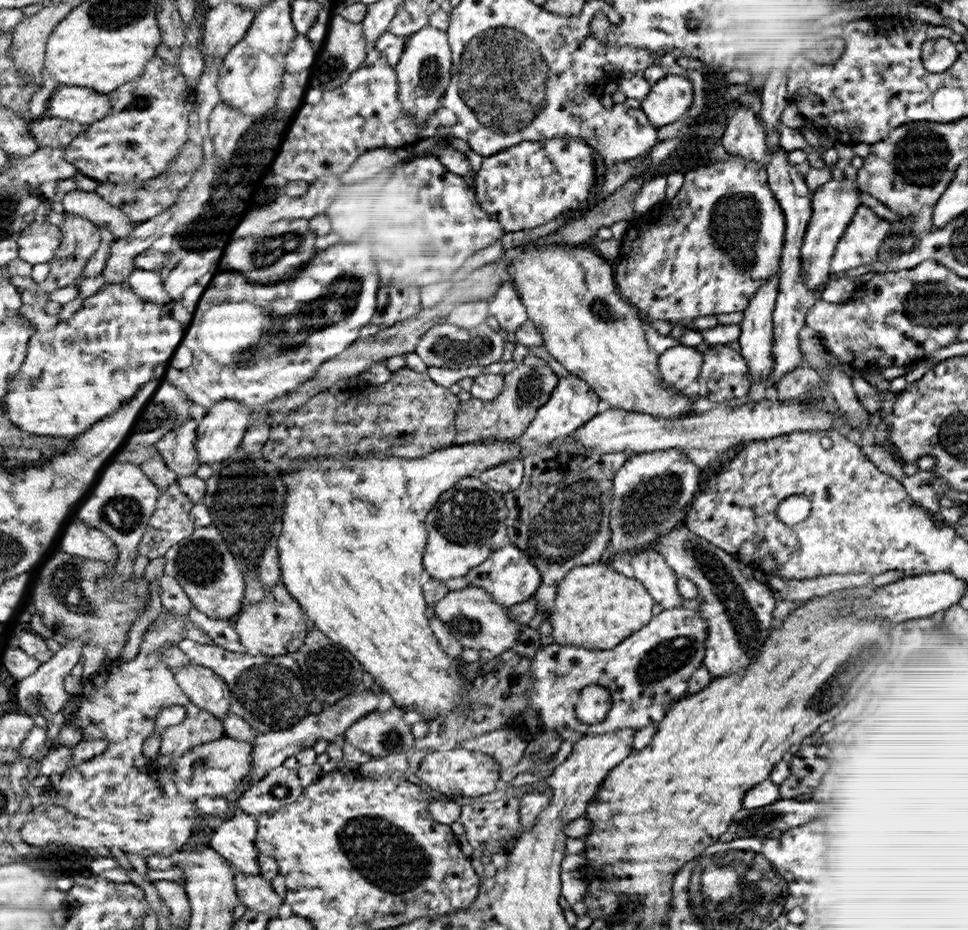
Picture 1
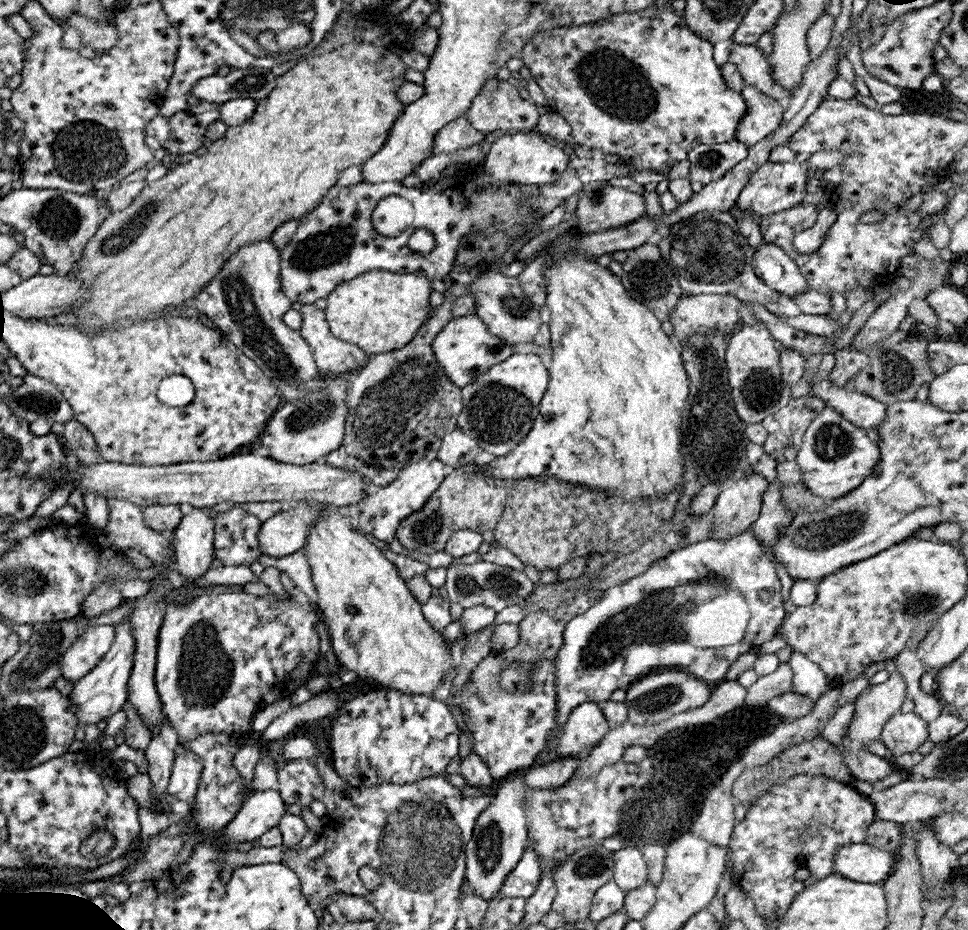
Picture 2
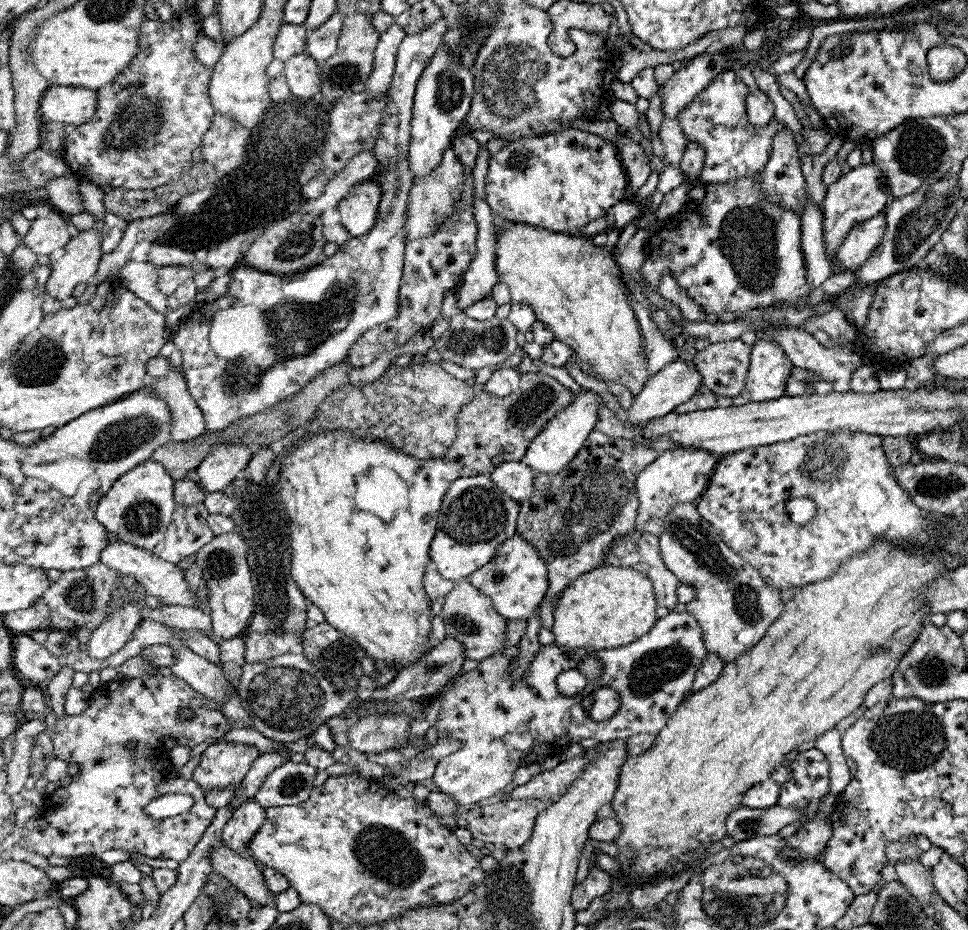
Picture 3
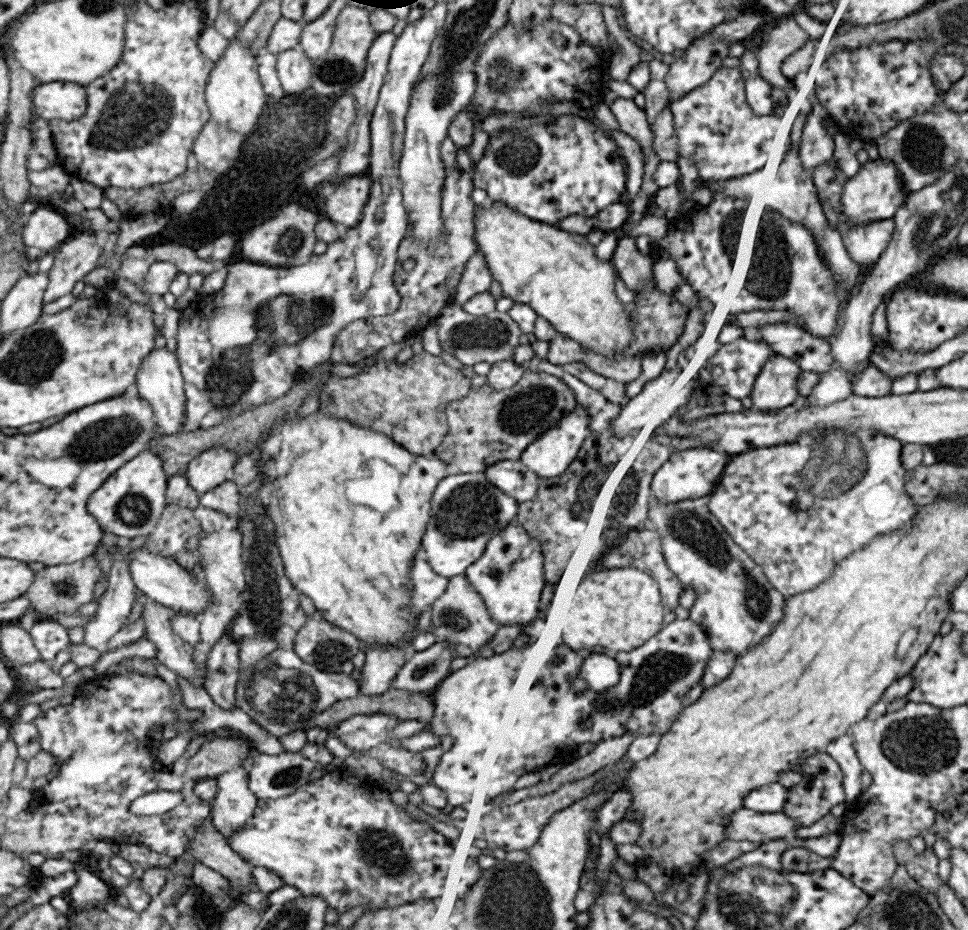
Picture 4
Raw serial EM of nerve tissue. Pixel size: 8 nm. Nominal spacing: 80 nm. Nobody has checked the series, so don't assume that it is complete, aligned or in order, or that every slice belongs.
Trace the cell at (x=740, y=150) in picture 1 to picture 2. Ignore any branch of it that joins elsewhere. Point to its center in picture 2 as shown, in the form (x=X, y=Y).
(x=183, y=780)

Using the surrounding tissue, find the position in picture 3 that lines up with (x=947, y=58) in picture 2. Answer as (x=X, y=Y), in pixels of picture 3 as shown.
(x=60, y=913)

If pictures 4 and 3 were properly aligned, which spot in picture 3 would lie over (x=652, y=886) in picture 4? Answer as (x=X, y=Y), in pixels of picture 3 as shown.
(x=648, y=884)

